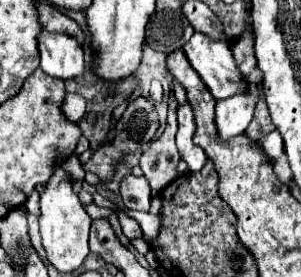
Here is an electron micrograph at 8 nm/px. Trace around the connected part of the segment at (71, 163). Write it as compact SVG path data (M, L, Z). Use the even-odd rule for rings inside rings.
M74 153L62 162L61 168L70 175L73 175L71 177L74 179L83 179L86 174L81 167L79 157Z

